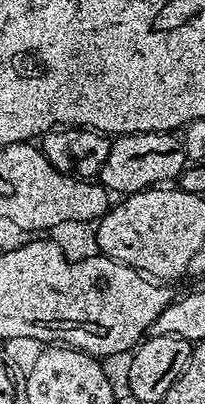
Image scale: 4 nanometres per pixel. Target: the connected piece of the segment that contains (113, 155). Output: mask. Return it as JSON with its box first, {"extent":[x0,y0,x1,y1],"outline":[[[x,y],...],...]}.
{"extent":[96,131,188,197],"outline":[[[149,131],[135,135],[120,135],[111,142],[108,158],[96,176],[107,191],[125,197],[150,187],[169,184],[187,170],[188,160],[177,134],[165,131]]]}

